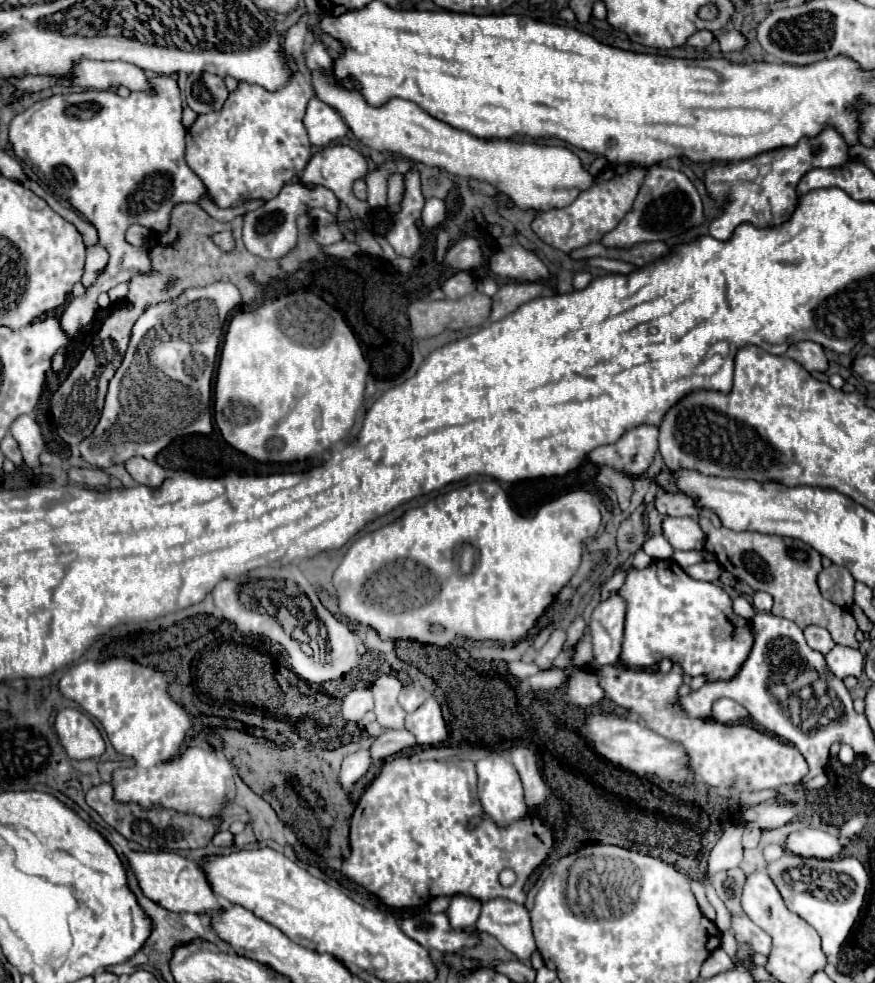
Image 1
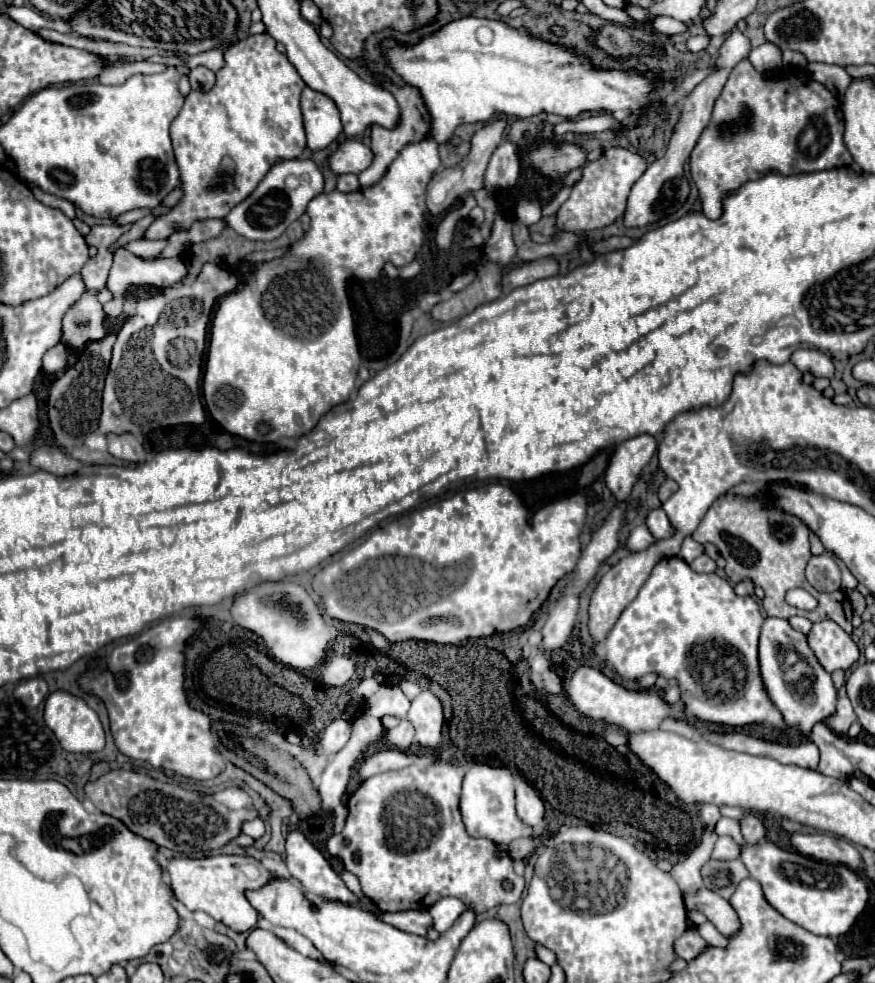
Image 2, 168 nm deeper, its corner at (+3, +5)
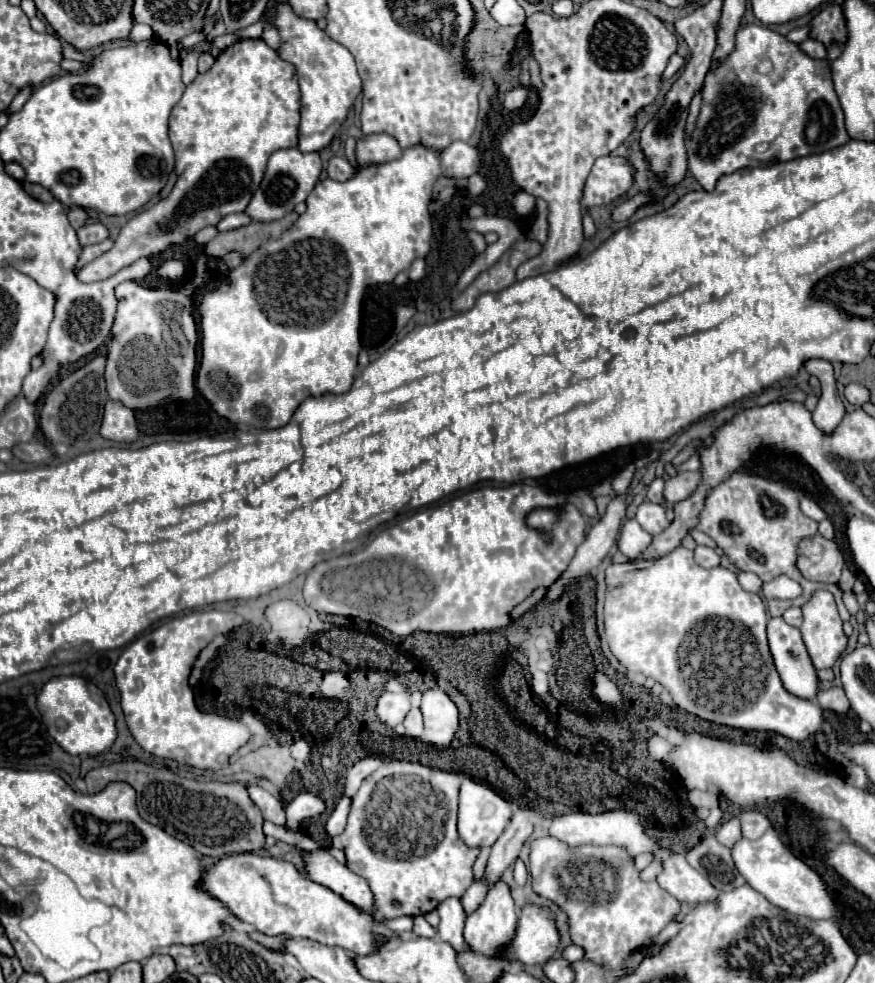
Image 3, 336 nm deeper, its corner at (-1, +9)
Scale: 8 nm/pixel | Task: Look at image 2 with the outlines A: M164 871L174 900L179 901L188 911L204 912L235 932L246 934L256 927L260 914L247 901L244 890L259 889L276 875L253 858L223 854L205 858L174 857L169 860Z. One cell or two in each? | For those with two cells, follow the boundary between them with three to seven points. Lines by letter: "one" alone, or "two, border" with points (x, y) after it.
A: one

